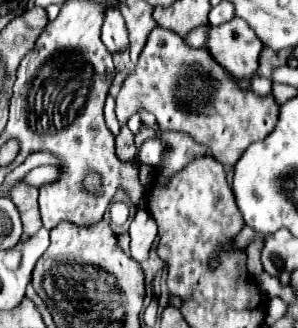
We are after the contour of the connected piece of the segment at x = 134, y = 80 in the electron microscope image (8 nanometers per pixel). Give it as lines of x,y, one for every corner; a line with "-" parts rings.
156,26
148,36
134,72
124,80
116,96
118,122
122,126
127,124
138,108
150,110
160,130
184,132
194,142
206,146
222,164
232,166
250,144
274,130
282,106
272,94
258,96
252,90
242,90
234,76
218,66
206,48
192,48
176,32

